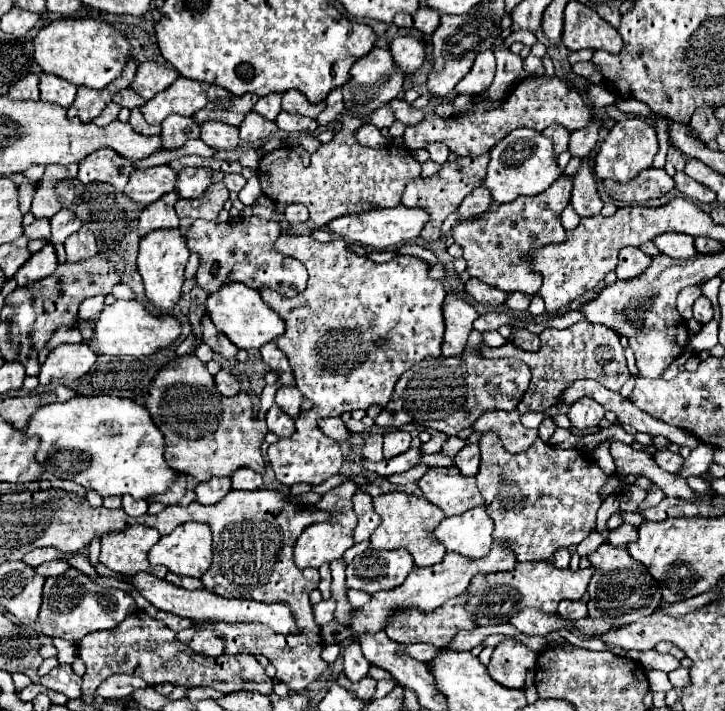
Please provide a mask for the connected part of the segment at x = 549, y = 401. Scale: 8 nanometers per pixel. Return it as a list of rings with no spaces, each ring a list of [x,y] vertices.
[[[577,322],[565,330],[555,330],[555,328],[545,328],[541,332],[541,348],[539,352],[525,352],[513,346],[511,342],[503,344],[501,348],[481,348],[487,358],[517,358],[523,360],[531,368],[531,384],[529,390],[523,394],[517,412],[541,412],[553,404],[557,404],[559,392],[569,386],[571,382],[579,378],[593,378],[599,380],[605,388],[619,392],[623,382],[629,378],[629,370],[625,364],[625,354],[623,346],[619,342],[619,336],[603,326],[603,324],[591,324],[591,322]]]

